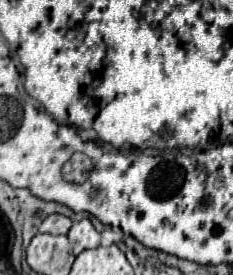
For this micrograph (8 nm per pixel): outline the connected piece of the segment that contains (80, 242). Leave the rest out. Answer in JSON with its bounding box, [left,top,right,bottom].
[68,220,100,256]

